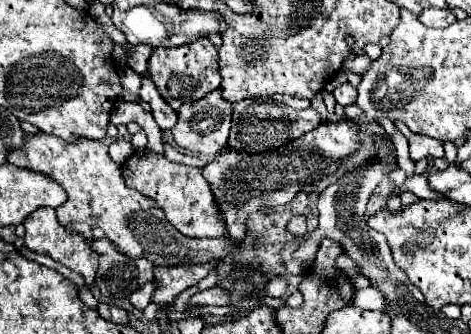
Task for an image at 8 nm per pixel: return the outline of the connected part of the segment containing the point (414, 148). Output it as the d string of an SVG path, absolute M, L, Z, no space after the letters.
M394 121L394 123L410 143L410 159L412 161L420 161L424 157L444 157L444 149L442 149L440 141L436 141L428 135L416 135L416 133L408 131L408 127L404 127L402 121Z

